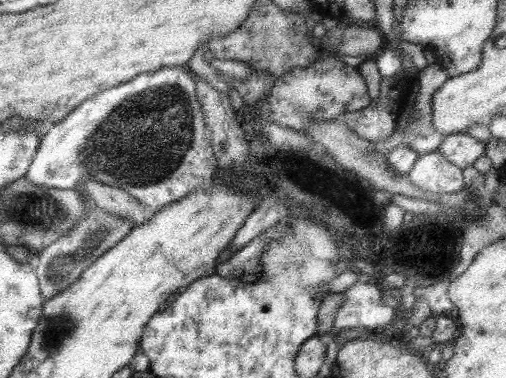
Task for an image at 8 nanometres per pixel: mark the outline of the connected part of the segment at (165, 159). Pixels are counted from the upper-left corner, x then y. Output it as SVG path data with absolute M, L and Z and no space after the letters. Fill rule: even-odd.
M171 66L160 68L153 72L138 74L129 82L125 82L125 84L119 84L115 88L107 88L107 90L95 94L95 96L89 96L87 100L83 100L83 104L73 108L71 113L67 114L63 120L53 123L49 130L40 138L34 157L23 177L28 180L28 183L33 183L35 186L67 190L78 188L79 184L84 182L84 180L95 180L99 184L124 190L129 196L132 196L141 204L149 206L155 212L176 200L181 200L184 196L189 196L190 192L196 188L209 188L212 182L214 182L217 170L216 162L210 147L210 140L207 137L207 128L201 116L202 111L194 93L194 76L187 68Z

